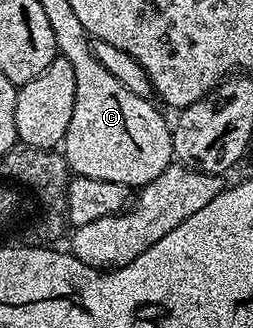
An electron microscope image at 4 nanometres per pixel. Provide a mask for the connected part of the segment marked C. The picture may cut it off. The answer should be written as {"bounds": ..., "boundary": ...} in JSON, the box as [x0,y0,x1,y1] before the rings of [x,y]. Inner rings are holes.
{"bounds":[54,29,174,189],"boundary":[[[82,29],[76,31],[60,31],[54,35],[62,35],[62,43],[58,47],[58,55],[70,51],[68,65],[72,65],[72,73],[76,73],[76,105],[72,105],[72,121],[68,125],[68,133],[64,140],[64,154],[67,164],[74,175],[92,177],[100,181],[120,181],[131,189],[141,189],[152,182],[164,169],[171,166],[174,159],[174,137],[171,124],[153,107],[150,99],[133,95],[100,61],[94,56],[91,36]]]}

